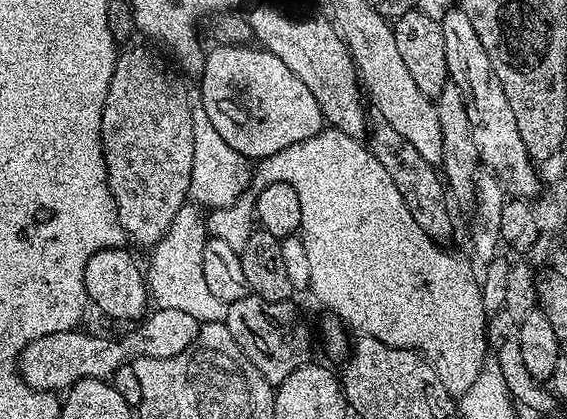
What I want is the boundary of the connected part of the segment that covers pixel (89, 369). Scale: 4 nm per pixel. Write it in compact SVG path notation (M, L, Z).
M157 307L150 310L134 326L138 327L127 332L121 340L104 339L106 336L101 333L88 335L82 329L51 333L31 341L21 350L19 374L31 389L61 393L84 379L108 380L126 360L175 357L197 342L201 325L201 321L182 310Z

